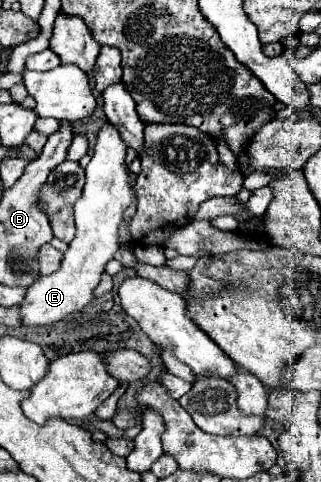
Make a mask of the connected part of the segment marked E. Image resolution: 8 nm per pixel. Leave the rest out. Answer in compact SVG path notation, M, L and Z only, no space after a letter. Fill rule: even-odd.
M105 124L93 148L91 162L85 168L87 180L81 198L75 202L75 224L77 234L63 256L61 268L49 276L41 276L33 286L27 288L27 296L19 306L23 326L51 326L71 314L81 312L93 300L93 288L101 282L105 264L119 250L119 224L123 222L123 212L133 202L133 188L129 170L125 166L125 142L117 132L117 126Z

